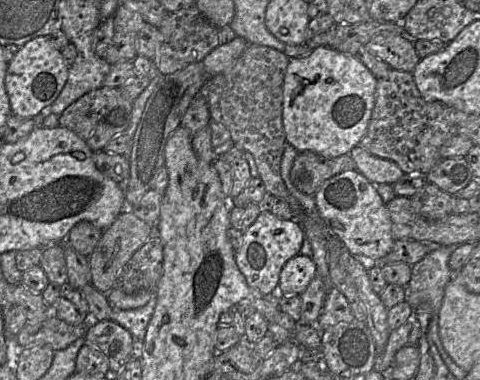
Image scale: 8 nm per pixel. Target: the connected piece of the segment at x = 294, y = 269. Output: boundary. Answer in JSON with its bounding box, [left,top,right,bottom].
[278,254,317,296]

